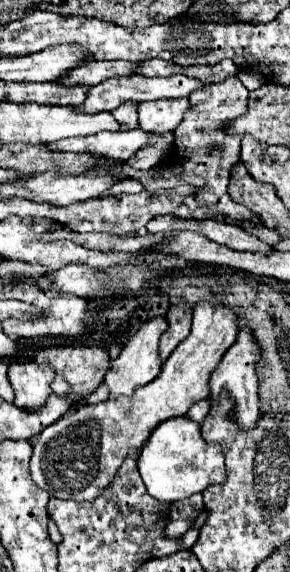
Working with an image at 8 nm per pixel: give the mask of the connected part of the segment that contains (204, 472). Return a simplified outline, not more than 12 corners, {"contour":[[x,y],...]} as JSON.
{"contour":[[188,416],[138,454],[150,496],[178,502],[226,480],[222,448]]}

